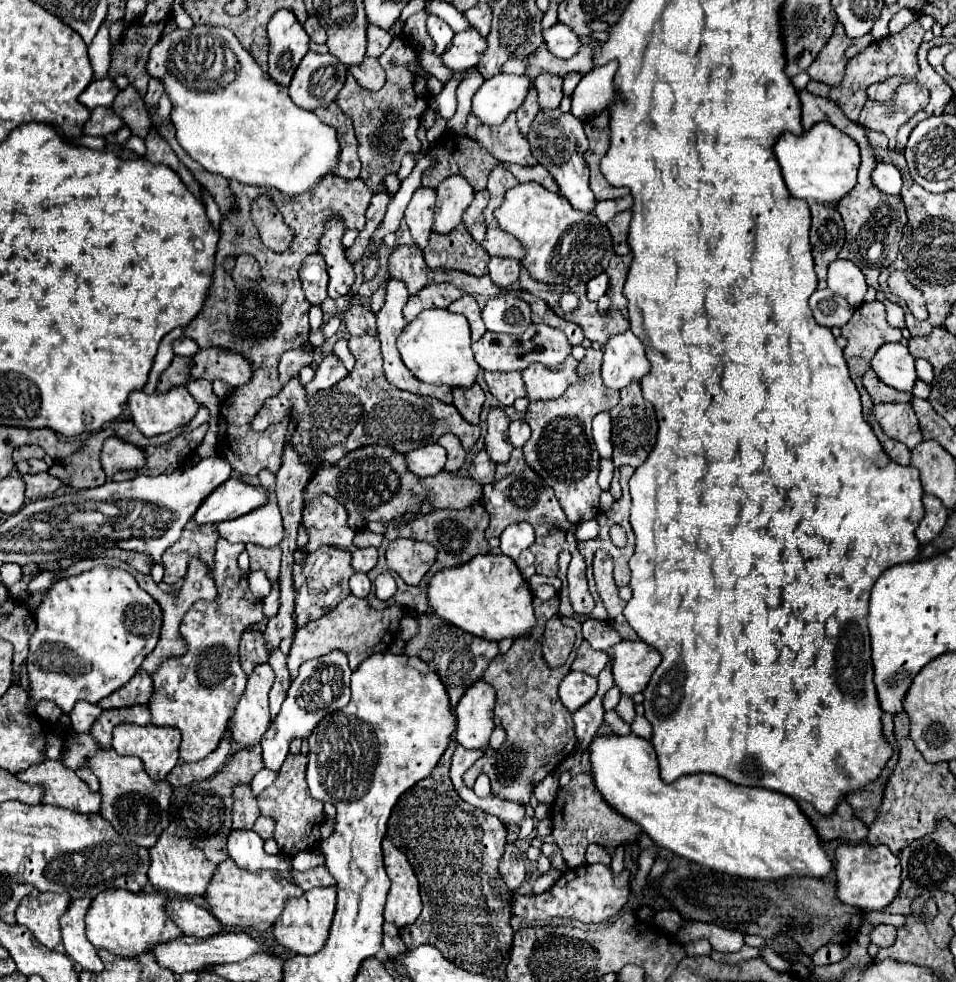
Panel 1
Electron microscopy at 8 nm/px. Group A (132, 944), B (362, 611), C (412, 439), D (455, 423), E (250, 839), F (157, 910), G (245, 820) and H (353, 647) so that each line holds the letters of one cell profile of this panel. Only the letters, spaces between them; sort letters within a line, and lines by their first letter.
A F
B H
C D
E
G

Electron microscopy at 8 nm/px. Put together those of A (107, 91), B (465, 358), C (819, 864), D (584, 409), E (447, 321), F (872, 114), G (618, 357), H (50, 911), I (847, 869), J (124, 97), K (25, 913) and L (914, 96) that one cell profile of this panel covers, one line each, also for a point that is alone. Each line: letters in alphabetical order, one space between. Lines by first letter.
A
B E
C
D
F L
G
H K
I
J

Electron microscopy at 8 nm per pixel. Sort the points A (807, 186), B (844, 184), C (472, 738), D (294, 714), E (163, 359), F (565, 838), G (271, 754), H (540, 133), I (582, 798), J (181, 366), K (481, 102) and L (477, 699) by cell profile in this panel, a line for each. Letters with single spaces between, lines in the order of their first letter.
A B
C L
D G
E
F I
H
J
K

